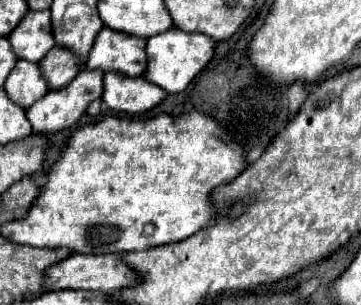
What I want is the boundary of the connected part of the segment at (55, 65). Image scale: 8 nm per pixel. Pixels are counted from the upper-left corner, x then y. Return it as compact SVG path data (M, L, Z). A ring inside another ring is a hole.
M55 46L39 62L39 66L51 88L63 88L65 84L71 82L71 78L75 78L79 74L81 66L85 66L85 64L79 64L79 56L75 56L69 48Z

